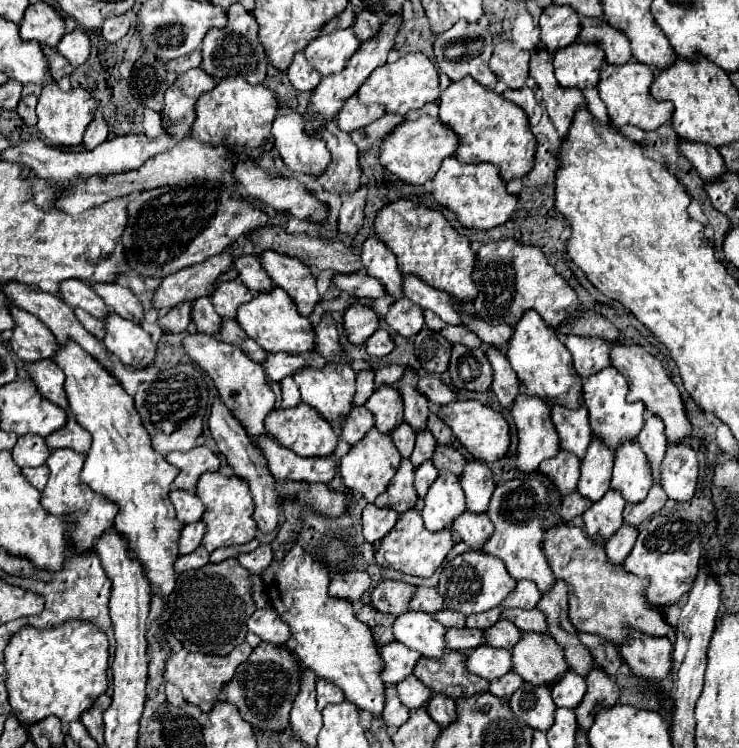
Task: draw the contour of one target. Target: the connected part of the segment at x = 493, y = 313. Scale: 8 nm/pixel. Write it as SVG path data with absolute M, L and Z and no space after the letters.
M514 239L482 245L472 277L478 289L474 307L480 317L492 325L506 323L514 327L530 309L538 311L552 329L558 329L566 319L578 317L578 297L574 289L548 265L544 253L536 247L522 245Z

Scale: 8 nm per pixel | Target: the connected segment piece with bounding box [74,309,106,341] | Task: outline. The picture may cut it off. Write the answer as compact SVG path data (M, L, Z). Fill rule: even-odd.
M74 309L74 313L76 313L76 317L78 317L78 321L96 337L96 339L104 339L104 321L100 321L100 319L96 319L96 317L92 317L90 313L86 313L86 311L82 311L82 309Z

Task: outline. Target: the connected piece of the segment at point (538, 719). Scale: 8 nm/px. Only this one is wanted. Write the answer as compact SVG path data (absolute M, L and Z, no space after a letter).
M524 683L512 697L510 697L510 709L526 721L532 729L548 731L554 721L554 711L556 705L548 693L546 685L530 685Z

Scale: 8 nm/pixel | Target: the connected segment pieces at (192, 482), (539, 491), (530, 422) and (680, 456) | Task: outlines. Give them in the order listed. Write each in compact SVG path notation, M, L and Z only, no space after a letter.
M206 445L194 447L192 451L186 451L186 453L180 453L180 451L168 453L166 461L180 469L180 475L174 479L172 489L186 489L186 491L194 489L202 473L220 469L218 453L214 453Z
M524 477L524 479L512 479L506 483L500 483L494 489L494 497L490 501L488 517L494 523L494 535L486 541L484 553L500 557L508 569L508 573L520 581L528 579L534 581L540 593L546 593L552 589L556 577L546 563L546 557L542 553L542 513L548 509L548 489L534 477Z
M518 395L516 403L512 407L512 417L514 417L516 431L518 431L516 469L522 471L522 473L536 473L542 461L556 457L556 453L560 451L560 441L558 441L558 433L556 433L556 429L552 425L552 419L550 419L550 409L538 397Z
M670 443L662 461L662 487L668 499L686 503L696 493L698 461L694 449L684 443Z

